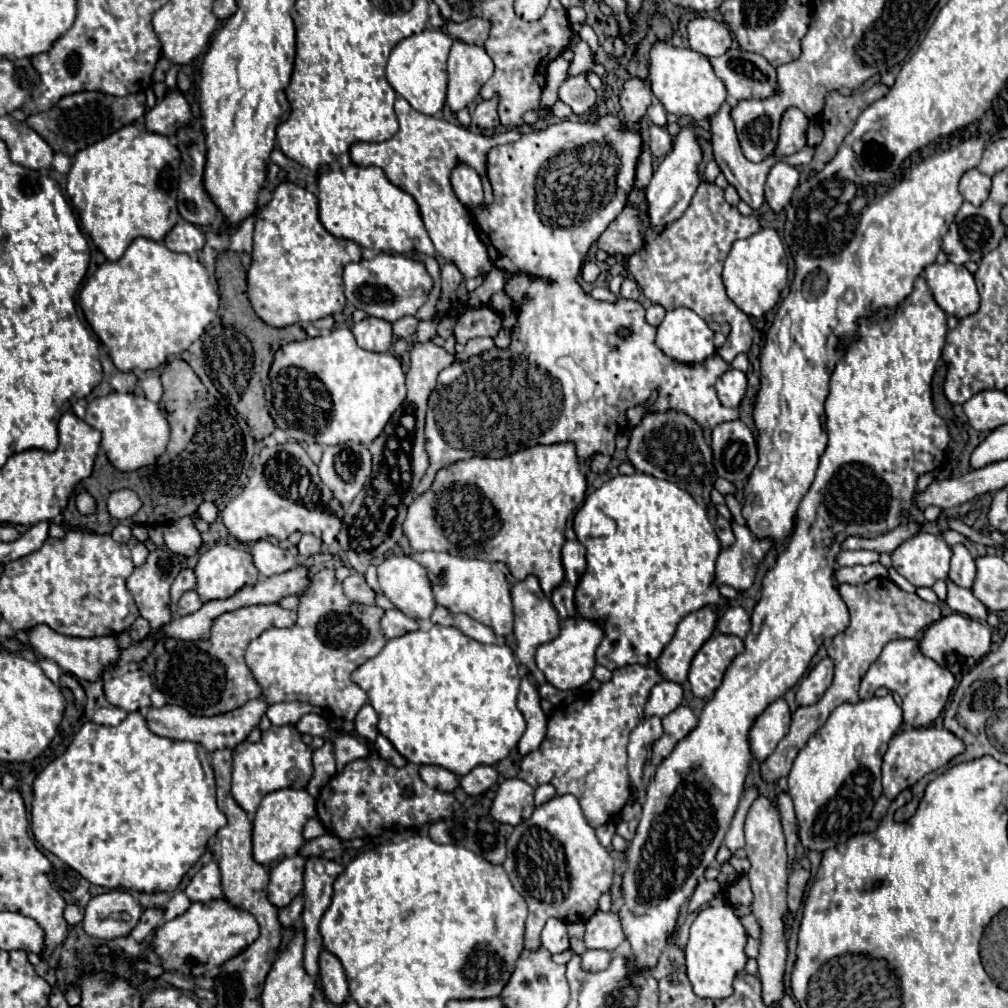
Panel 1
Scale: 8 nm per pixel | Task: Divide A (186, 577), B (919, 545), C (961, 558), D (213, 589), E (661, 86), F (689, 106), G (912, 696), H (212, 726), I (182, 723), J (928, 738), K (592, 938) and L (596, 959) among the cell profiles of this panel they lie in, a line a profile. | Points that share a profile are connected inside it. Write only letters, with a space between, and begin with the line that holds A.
A
B
C
D
E F
G
H I
J
K
L

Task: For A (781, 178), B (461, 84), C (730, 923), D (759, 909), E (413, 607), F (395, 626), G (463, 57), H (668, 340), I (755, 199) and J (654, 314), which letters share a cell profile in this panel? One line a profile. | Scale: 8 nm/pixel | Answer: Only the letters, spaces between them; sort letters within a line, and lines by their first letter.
A
B G
C
D
E
F
H
I
J

